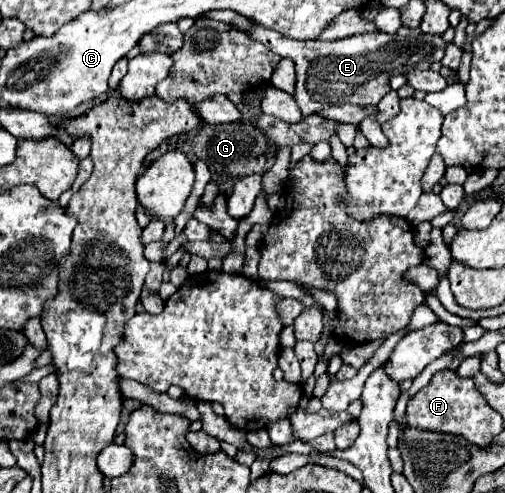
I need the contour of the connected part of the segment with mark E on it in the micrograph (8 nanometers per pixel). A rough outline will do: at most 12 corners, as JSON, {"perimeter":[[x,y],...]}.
{"perimeter":[[420,29],[296,41],[248,37],[296,63],[302,117],[376,107],[392,75],[428,69],[446,41]]}

